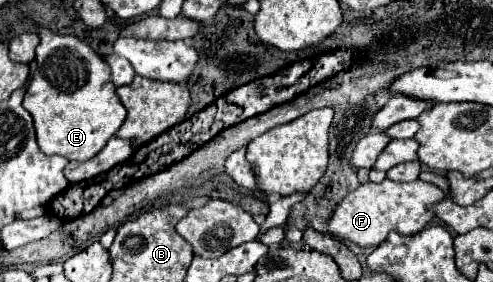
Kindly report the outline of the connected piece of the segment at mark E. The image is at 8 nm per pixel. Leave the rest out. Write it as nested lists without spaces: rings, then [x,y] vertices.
[[[46,28],[40,30],[36,70],[22,104],[34,118],[40,150],[78,162],[94,158],[126,120],[126,108],[116,96],[108,64],[104,64],[102,56],[76,36],[60,36]]]

